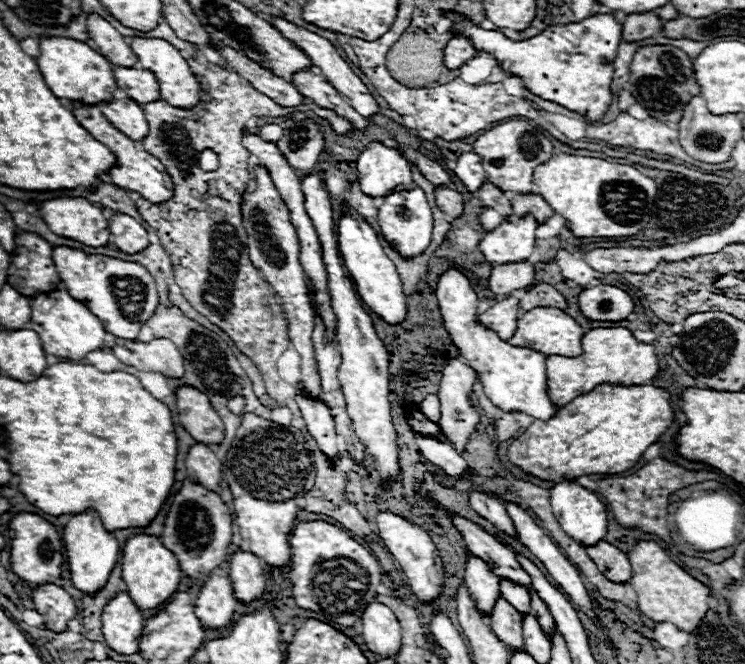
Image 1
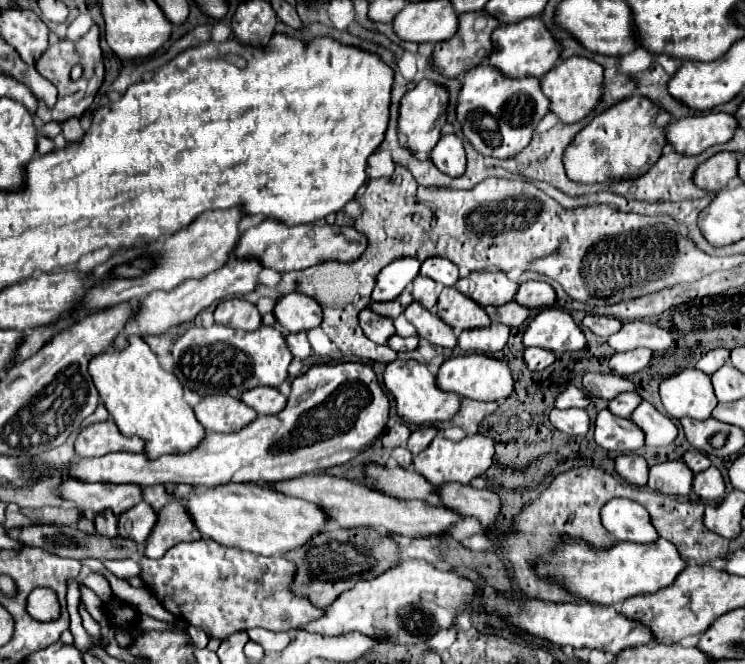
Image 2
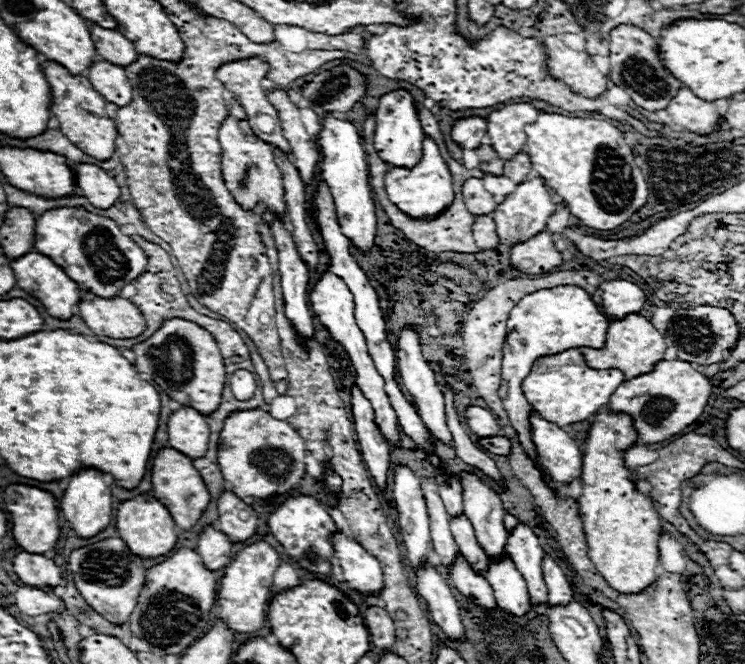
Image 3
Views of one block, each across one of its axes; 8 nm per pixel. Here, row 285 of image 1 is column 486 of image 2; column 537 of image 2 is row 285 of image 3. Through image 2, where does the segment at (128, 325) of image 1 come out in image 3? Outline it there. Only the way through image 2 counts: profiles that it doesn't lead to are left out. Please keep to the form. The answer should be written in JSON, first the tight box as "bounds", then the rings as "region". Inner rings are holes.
{"bounds":[34,208,146,298],"region":[[[54,208],[38,216],[34,250],[50,256],[80,290],[94,292],[102,298],[118,296],[126,284],[146,270],[146,254],[142,248],[130,236],[122,234],[114,220],[90,214],[84,208]]]}

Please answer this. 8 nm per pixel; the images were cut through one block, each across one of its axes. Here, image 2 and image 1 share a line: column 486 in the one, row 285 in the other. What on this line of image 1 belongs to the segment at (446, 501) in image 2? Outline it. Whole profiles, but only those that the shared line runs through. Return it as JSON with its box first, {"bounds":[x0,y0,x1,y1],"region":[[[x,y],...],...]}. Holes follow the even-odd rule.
{"bounds":[490,260,536,294],"region":[[[528,260],[516,262],[516,264],[500,264],[494,266],[490,272],[490,290],[494,294],[510,294],[512,290],[530,286],[534,282],[536,270]]]}

